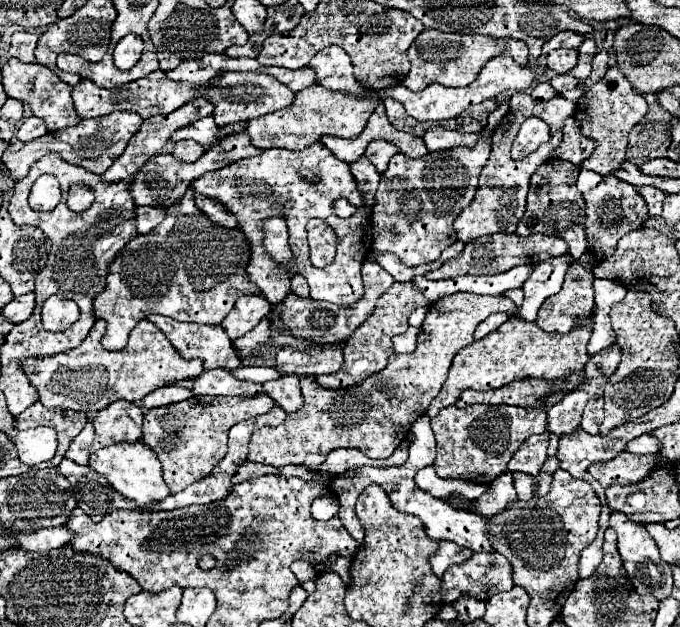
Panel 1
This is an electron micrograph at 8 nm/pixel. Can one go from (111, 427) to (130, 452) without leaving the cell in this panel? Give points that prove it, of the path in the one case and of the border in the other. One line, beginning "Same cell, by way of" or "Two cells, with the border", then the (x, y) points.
Two cells, with the border (90, 454), (95, 454), (97, 453), (97, 451), (107, 448), (111, 445), (116, 445), (117, 443), (136, 443), (137, 441), (141, 440)

